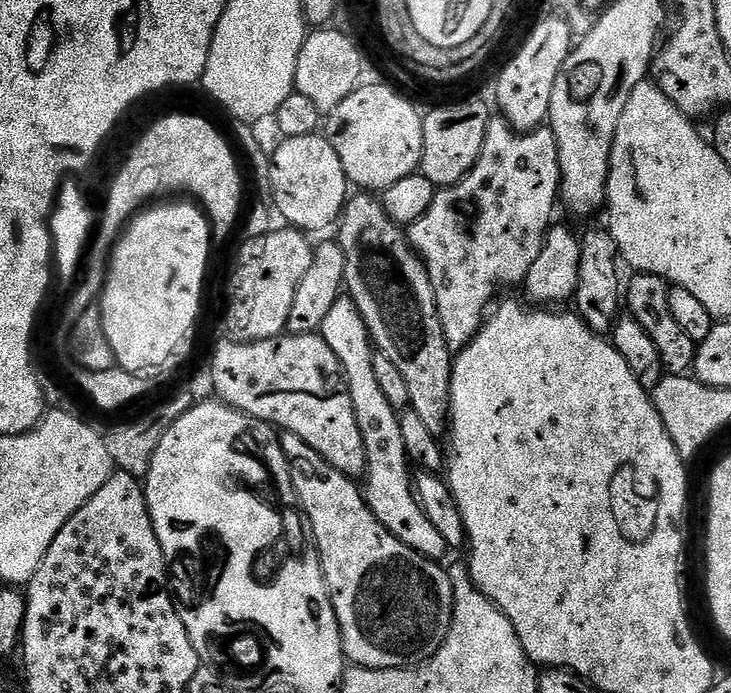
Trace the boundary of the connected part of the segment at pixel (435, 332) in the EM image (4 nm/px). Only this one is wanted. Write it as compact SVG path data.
M356 195L344 205L338 221L338 243L344 255L344 288L347 299L352 300L358 314L362 316L362 322L366 322L375 351L390 358L390 363L402 374L406 390L409 391L410 409L422 418L423 425L430 430L430 434L437 438L443 437L448 419L454 352L442 330L436 291L428 277L428 269L412 249L405 229L390 219L383 203L375 195Z

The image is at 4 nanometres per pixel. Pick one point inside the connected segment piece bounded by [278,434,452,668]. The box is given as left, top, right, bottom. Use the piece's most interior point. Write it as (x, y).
(394, 606)

